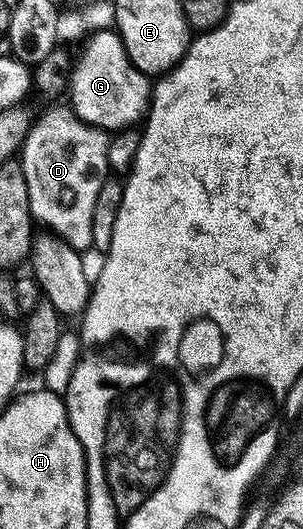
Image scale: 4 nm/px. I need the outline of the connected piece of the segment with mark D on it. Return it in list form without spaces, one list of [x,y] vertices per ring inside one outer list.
[[[72,109],[49,110],[37,123],[28,127],[24,143],[19,151],[19,161],[23,176],[27,176],[27,196],[31,200],[31,212],[34,223],[46,226],[46,231],[62,238],[72,250],[88,251],[92,247],[91,216],[95,213],[95,199],[99,197],[99,188],[110,177],[107,164],[107,144],[110,135],[95,126],[89,126],[78,118]]]

